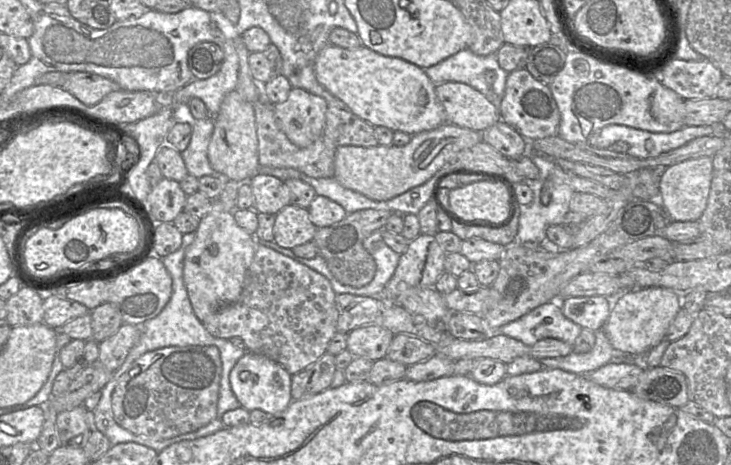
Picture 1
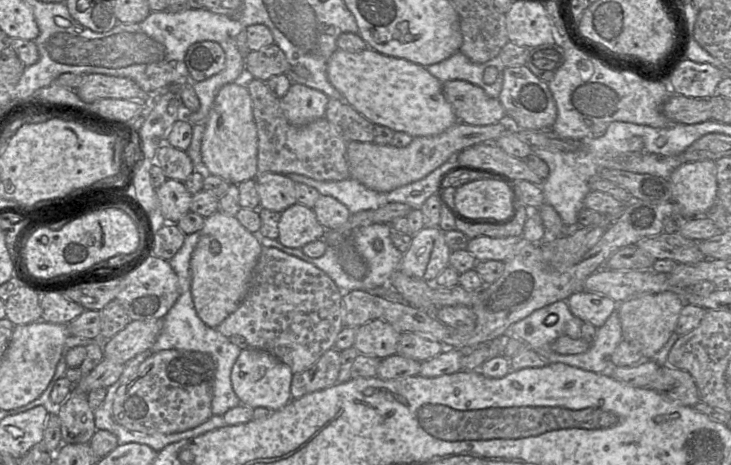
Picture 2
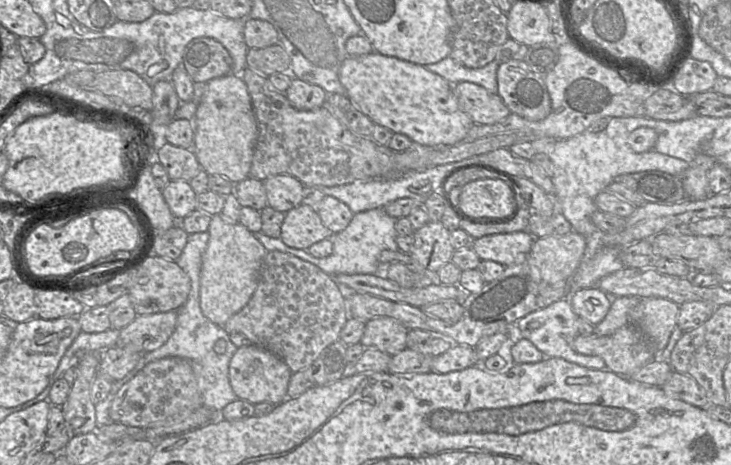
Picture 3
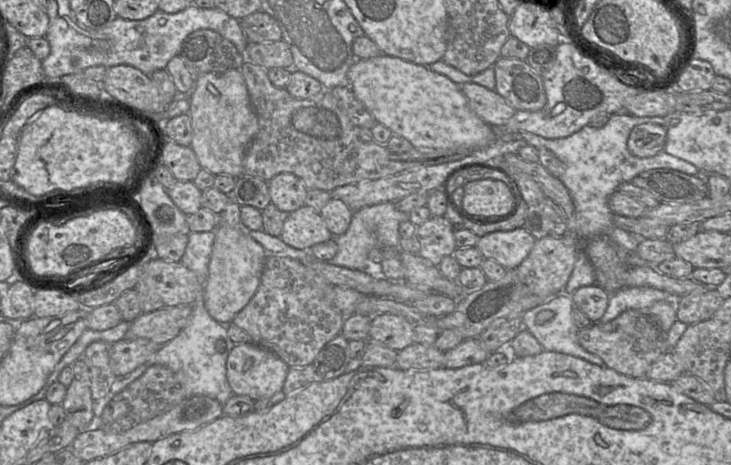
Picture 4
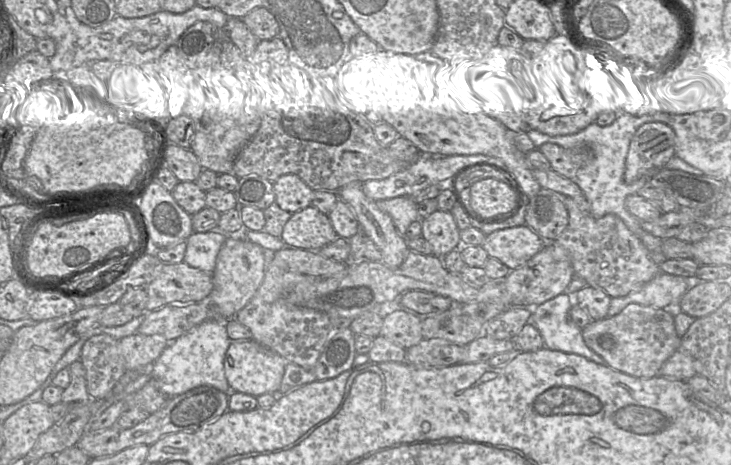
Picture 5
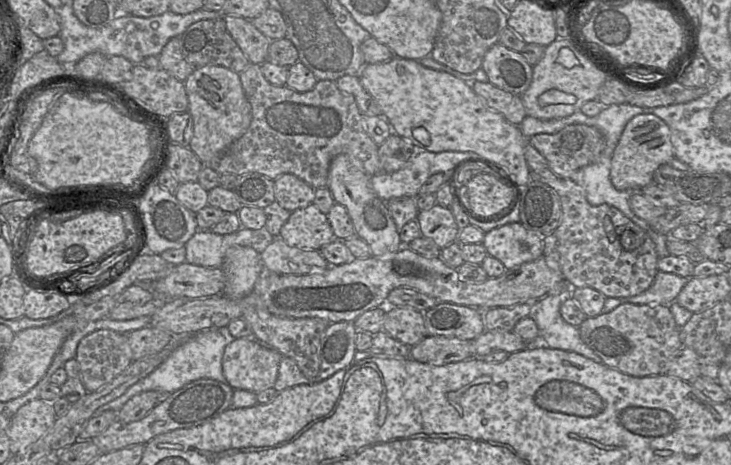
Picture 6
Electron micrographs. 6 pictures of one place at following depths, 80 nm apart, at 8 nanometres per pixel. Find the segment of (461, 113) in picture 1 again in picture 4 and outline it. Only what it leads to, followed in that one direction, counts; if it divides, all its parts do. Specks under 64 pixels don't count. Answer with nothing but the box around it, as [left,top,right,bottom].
[459,82,517,128]

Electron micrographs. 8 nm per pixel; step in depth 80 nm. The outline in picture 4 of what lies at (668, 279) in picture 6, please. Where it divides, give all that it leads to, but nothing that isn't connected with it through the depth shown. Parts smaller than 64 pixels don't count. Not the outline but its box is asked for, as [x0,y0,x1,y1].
[599,287,673,323]

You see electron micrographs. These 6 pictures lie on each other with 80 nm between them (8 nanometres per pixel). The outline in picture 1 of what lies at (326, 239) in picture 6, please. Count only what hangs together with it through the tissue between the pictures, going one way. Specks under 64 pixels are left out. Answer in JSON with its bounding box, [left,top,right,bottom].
[274,204,317,249]

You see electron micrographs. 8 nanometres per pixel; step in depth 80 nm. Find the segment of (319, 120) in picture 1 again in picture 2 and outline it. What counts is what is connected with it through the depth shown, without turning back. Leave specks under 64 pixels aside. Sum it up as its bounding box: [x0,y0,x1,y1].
[281,83,328,126]

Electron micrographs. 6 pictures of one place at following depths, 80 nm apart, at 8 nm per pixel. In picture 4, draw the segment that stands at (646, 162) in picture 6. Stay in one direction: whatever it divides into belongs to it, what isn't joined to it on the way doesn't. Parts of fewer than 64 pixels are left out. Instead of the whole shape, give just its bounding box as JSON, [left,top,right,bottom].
[627,123,666,157]

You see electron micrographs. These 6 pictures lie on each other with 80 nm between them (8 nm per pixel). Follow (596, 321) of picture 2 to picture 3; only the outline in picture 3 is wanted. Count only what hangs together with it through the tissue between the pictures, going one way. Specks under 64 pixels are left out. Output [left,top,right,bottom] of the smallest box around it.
[569,285,612,326]

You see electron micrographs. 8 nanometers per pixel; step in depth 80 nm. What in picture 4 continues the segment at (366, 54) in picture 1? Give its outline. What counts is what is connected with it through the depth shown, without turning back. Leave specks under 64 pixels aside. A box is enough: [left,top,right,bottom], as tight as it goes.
[348,54,498,153]

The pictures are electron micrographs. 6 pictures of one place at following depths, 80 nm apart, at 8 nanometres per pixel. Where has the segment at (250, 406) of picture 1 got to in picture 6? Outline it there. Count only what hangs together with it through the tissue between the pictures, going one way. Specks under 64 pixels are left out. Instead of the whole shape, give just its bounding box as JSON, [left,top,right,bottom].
[222,337,282,394]

